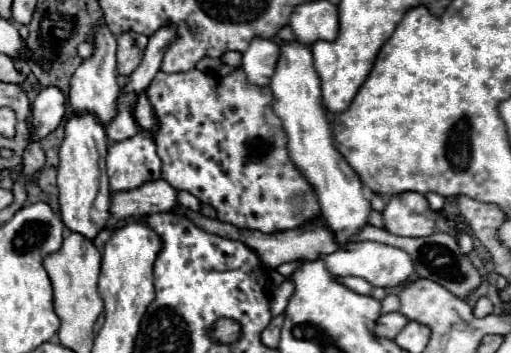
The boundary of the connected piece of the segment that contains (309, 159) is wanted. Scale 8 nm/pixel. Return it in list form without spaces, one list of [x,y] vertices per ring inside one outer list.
[[[301,43],[281,45],[281,59],[271,79],[271,91],[275,97],[273,111],[283,121],[289,139],[287,141],[289,157],[313,187],[313,193],[317,195],[321,207],[321,217],[329,227],[329,231],[333,233],[337,245],[345,247],[347,243],[351,243],[353,235],[367,225],[371,203],[363,195],[363,183],[359,175],[349,167],[343,155],[335,149],[331,127],[327,123],[323,101],[321,101],[319,75],[313,67],[313,55],[307,45]]]

